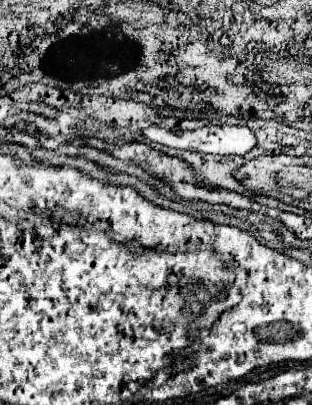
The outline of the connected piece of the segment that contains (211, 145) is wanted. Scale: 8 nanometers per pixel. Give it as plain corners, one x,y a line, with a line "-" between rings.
157,125
137,129
151,143
213,155
243,155
255,147
255,135
241,125
205,125
195,131
169,131

